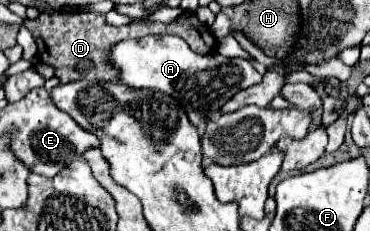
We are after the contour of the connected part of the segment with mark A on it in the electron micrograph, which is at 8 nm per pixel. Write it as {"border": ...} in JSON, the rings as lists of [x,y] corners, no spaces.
{"border":[[[147,35],[137,41],[121,41],[111,49],[111,61],[121,69],[121,83],[129,87],[159,89],[179,101],[193,125],[229,101],[237,91],[261,83],[261,75],[247,59],[229,59],[219,53],[199,55],[177,35]]]}

